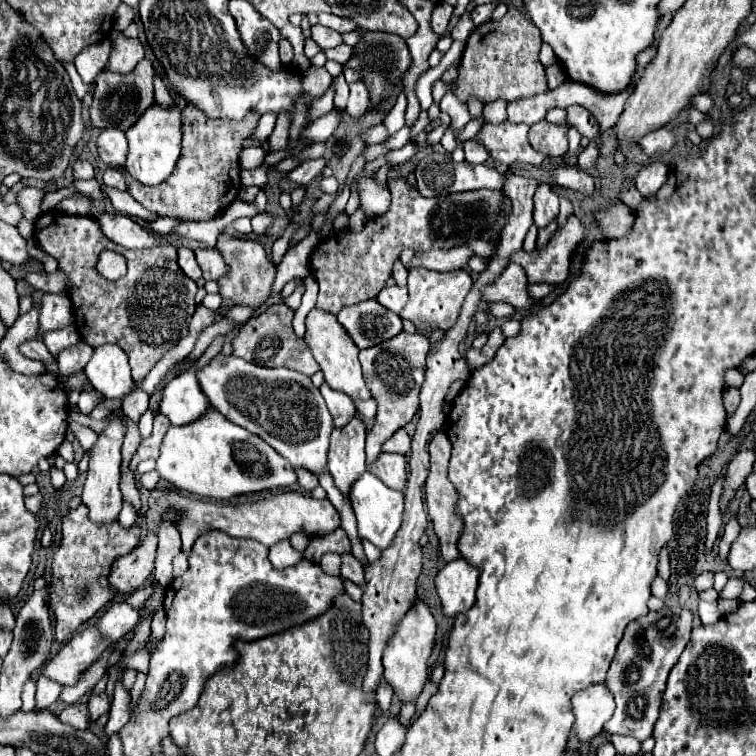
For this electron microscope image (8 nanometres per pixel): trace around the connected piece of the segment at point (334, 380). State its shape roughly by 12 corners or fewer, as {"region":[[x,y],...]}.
{"region":[[318,308],[304,338],[332,390],[370,400],[360,350]]}

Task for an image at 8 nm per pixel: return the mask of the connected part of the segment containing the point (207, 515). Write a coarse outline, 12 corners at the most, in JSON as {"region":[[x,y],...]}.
{"region":[[162,490],[182,550],[208,530],[264,546],[340,526],[330,500],[300,492],[222,504]]}

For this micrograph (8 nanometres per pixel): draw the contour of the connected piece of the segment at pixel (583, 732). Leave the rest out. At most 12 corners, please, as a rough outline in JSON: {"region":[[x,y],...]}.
{"region":[[604,684],[572,696],[574,730],[580,742],[602,732],[614,714]]}

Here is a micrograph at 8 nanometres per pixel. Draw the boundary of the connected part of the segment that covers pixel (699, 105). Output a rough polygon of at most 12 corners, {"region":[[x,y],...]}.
{"region":[[708,94],[692,98],[692,106],[710,114],[714,103]]}

